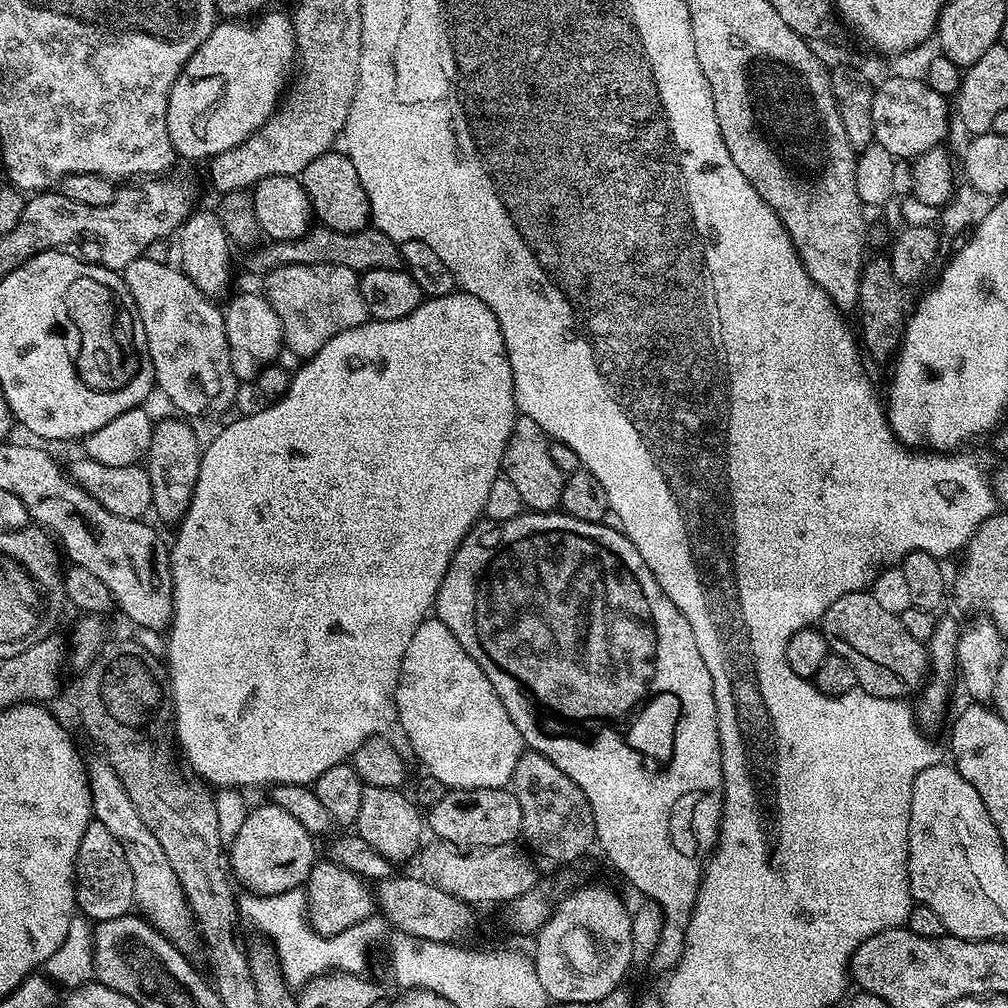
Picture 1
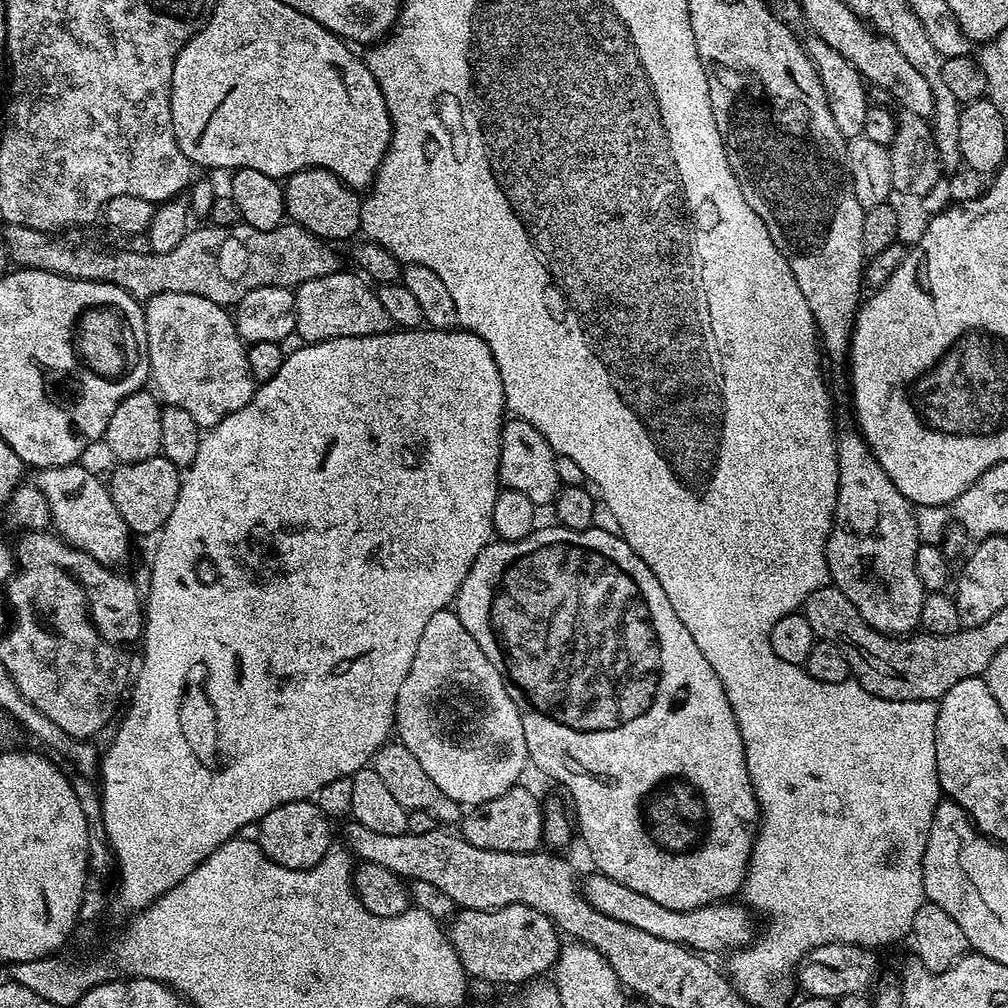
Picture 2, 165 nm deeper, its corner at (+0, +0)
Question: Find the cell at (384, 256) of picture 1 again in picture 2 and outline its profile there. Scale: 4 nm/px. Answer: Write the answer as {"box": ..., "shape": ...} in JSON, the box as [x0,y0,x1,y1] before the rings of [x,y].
{"box":[2,222,341,306],"shape":[[[243,222],[234,226],[217,228],[193,227],[174,246],[174,250],[166,250],[166,254],[151,252],[150,254],[134,254],[127,250],[121,252],[99,252],[96,248],[71,248],[68,244],[59,244],[52,240],[51,235],[27,228],[21,224],[9,224],[2,232],[2,238],[8,247],[8,259],[16,268],[33,268],[44,270],[50,274],[62,274],[66,278],[75,280],[89,280],[90,282],[104,282],[113,284],[126,290],[137,300],[147,302],[152,296],[163,292],[170,294],[198,294],[198,298],[210,298],[210,302],[218,302],[225,306],[235,306],[250,290],[258,290],[262,286],[278,286],[293,290],[301,284],[310,282],[314,278],[322,278],[326,274],[341,271],[340,256],[333,245],[327,240],[310,234],[302,226],[285,222],[274,230],[254,230],[254,226]]]}

